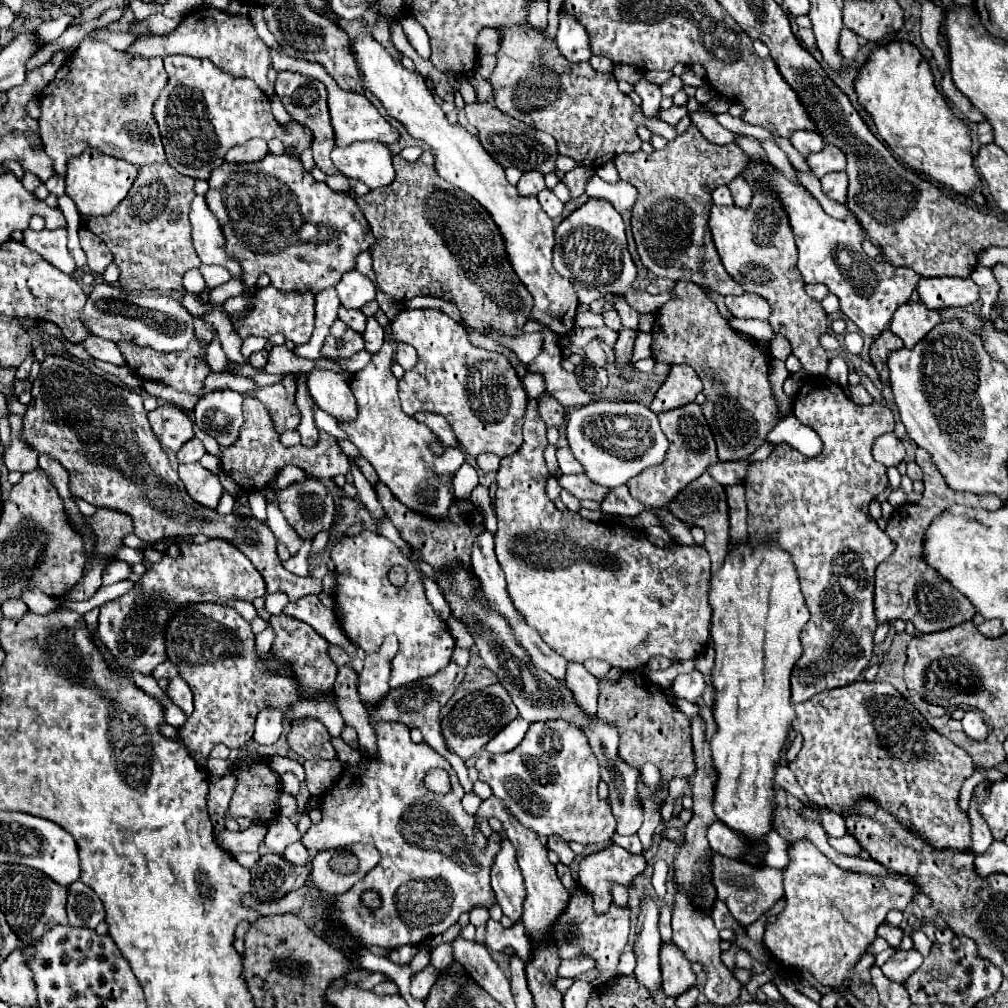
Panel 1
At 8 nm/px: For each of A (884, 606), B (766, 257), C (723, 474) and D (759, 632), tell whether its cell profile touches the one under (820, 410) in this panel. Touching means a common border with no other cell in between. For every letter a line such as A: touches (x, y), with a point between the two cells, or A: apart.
A: touches (875, 571)
B: touches (816, 373)
C: touches (747, 472)
D: touches (804, 603)

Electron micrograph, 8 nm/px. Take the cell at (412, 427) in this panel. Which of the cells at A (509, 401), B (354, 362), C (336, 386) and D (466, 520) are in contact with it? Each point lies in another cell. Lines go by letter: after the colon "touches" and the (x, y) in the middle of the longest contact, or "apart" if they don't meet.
A: touches (400, 401)
B: touches (364, 366)
C: touches (355, 402)
D: touches (415, 511)

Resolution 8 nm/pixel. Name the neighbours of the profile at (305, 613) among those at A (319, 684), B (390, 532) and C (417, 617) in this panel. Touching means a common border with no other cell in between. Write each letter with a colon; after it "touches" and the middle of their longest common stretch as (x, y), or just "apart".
A: touches (308, 625)
B: apart
C: touches (341, 629)

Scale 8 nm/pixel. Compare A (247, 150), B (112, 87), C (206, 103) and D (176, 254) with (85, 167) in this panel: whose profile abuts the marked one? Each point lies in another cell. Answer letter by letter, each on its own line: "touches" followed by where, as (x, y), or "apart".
A: apart
B: touches (102, 153)
C: apart
D: touches (121, 201)

